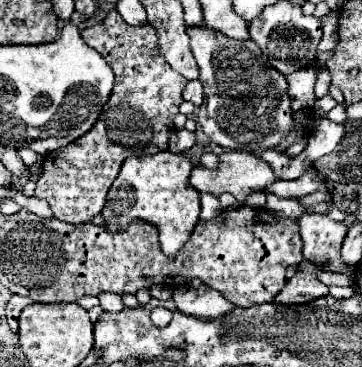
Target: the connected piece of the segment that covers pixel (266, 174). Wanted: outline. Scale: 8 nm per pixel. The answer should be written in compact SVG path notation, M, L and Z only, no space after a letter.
M230 151L230 153L222 153L220 155L220 169L218 171L210 171L202 165L194 167L190 183L200 191L206 193L210 191L212 195L220 195L224 191L232 193L240 203L244 203L244 199L252 193L256 193L256 189L264 189L270 183L276 183L276 173L272 173L272 167L268 167L268 163L264 163L264 159L260 155L254 153L242 153L242 151Z

